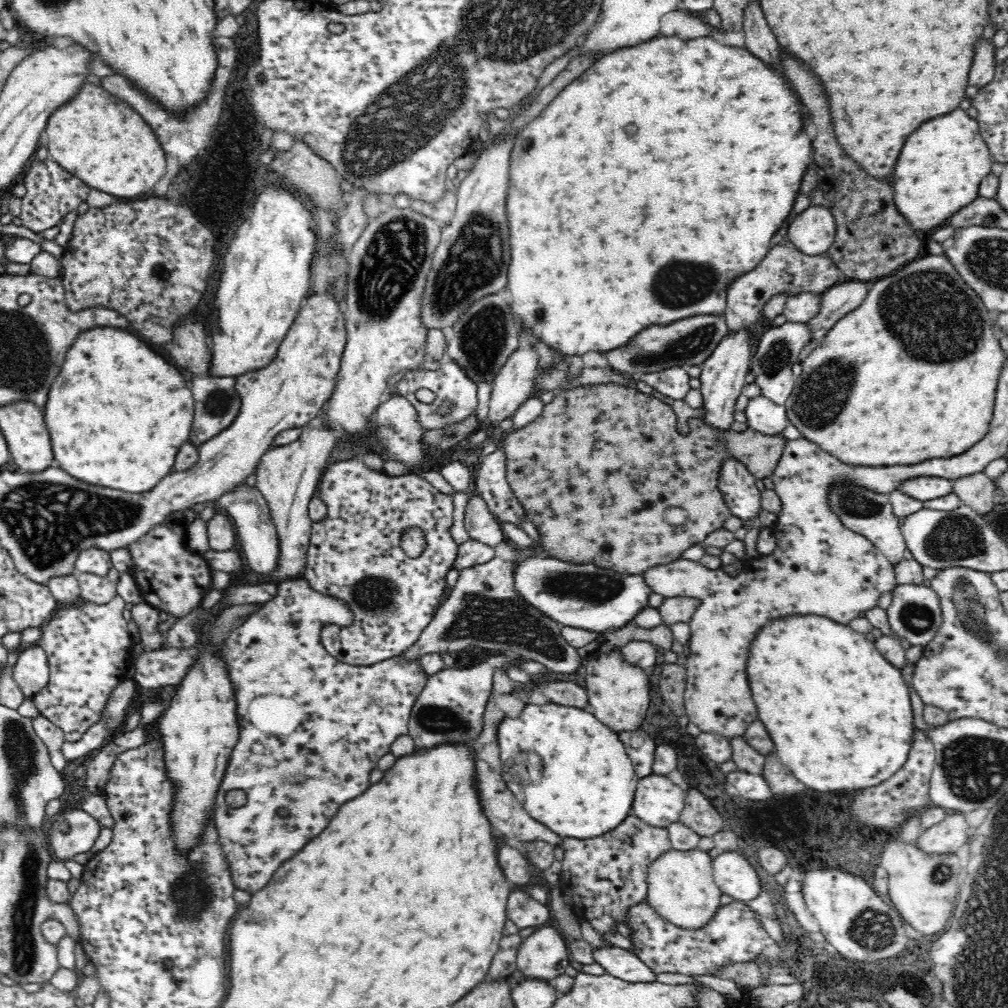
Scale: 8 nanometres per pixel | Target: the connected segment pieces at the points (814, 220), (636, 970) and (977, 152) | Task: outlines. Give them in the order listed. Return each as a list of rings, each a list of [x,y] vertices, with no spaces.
[[[811,205],[788,228],[788,244],[814,256],[827,251],[836,236],[835,218],[823,205]]]
[[[601,946],[593,950],[596,964],[614,978],[629,982],[630,984],[652,984],[658,982],[653,970],[644,964],[630,950],[622,948]]]
[[[956,110],[948,116],[930,120],[922,124],[912,136],[908,136],[902,154],[898,156],[898,162],[894,166],[894,172],[889,178],[893,188],[893,201],[901,217],[910,225],[910,229],[918,236],[947,225],[947,221],[956,212],[966,208],[978,198],[978,186],[980,182],[991,174],[993,157],[986,141],[983,140],[976,119],[972,120],[962,110]]]

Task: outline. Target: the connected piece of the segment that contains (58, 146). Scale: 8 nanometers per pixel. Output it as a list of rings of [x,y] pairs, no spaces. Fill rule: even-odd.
[[[87,83],[78,94],[78,97],[58,108],[48,120],[43,136],[48,138],[49,159],[92,190],[100,190],[124,201],[154,196],[154,188],[166,176],[168,168],[166,151],[162,149],[154,130],[126,101],[102,87]]]

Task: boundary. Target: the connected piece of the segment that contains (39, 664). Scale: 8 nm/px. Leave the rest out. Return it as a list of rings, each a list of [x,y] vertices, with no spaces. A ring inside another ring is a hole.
[[[36,644],[28,647],[11,669],[16,686],[27,698],[48,684],[50,669],[47,657]]]

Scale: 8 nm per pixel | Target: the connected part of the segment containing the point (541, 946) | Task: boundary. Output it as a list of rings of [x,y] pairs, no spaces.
[[[544,926],[533,929],[518,948],[516,964],[530,979],[551,981],[562,976],[571,962],[568,945],[554,927]]]

